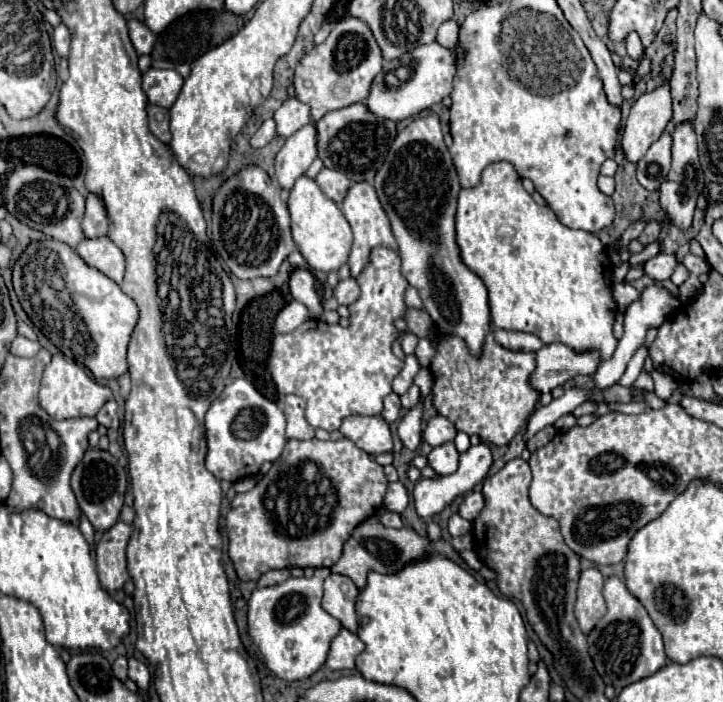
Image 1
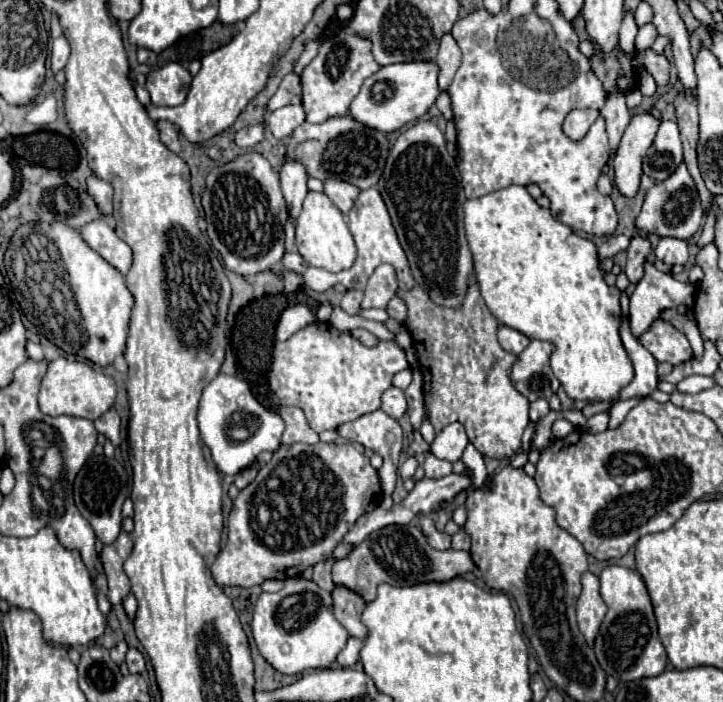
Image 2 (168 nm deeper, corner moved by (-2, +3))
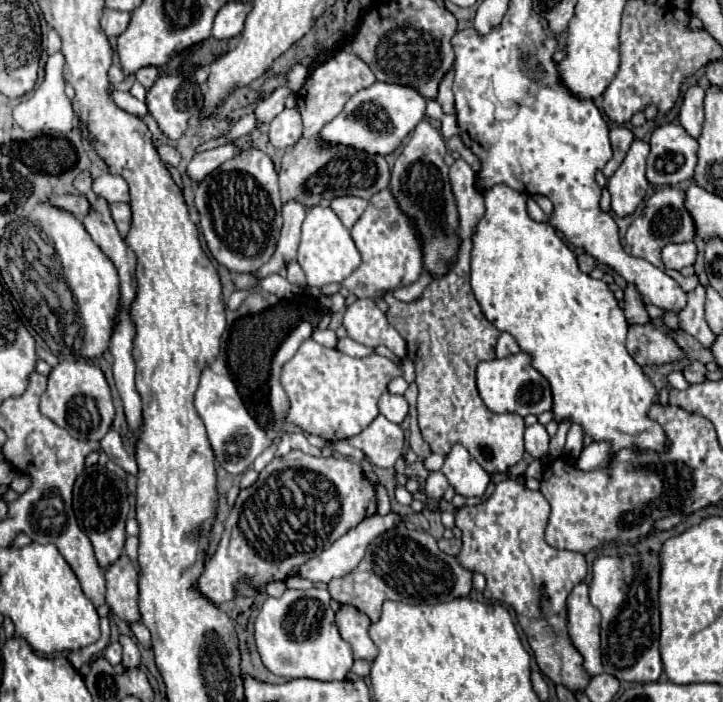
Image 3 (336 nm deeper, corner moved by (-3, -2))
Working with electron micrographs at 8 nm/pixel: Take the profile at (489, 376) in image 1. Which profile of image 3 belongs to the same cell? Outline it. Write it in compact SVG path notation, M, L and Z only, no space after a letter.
M464 244L450 274L432 280L418 300L402 302L394 298L392 292L386 292L386 318L406 340L408 358L416 366L418 422L432 452L446 456L450 446L460 442L486 472L504 474L510 466L522 460L526 424L520 414L494 414L486 410L486 404L478 394L476 366L496 358L494 348L500 332L480 310L468 276L470 246Z

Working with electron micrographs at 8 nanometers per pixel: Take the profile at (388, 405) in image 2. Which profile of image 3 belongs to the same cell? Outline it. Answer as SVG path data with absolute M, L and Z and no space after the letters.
M390 392L382 394L378 408L382 416L386 416L390 422L396 422L396 424L402 424L402 420L408 414L408 402L400 394L390 394Z

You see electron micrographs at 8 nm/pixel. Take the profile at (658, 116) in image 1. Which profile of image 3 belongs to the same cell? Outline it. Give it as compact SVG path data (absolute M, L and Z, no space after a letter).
M636 138L620 164L620 168L608 180L608 190L612 194L612 212L618 216L632 214L644 200L648 190L646 180L646 158L650 154L650 144Z

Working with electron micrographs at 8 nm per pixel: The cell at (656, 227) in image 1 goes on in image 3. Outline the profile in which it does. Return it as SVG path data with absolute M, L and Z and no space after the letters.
M634 284L626 286L626 292L624 292L624 314L626 314L628 322L636 322L636 324L650 322L650 316L648 316L646 308L644 308L642 296L638 294Z

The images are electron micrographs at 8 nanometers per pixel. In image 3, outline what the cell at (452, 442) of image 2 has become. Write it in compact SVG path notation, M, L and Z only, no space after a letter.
M454 444L446 454L442 474L448 478L454 490L466 498L482 496L490 482L486 470L482 470L482 466L468 454L462 444Z

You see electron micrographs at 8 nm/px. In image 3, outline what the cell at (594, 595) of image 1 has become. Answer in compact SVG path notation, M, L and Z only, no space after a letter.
M584 582L574 586L568 596L568 632L572 644L584 656L584 668L588 674L600 674L600 614L590 606L588 584Z

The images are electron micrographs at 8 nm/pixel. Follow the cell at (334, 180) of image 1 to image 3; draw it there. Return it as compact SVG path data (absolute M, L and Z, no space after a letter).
M340 196L340 198L332 200L330 208L336 212L336 216L342 220L342 224L350 228L360 218L366 204L368 202L364 198L358 198L358 196Z

